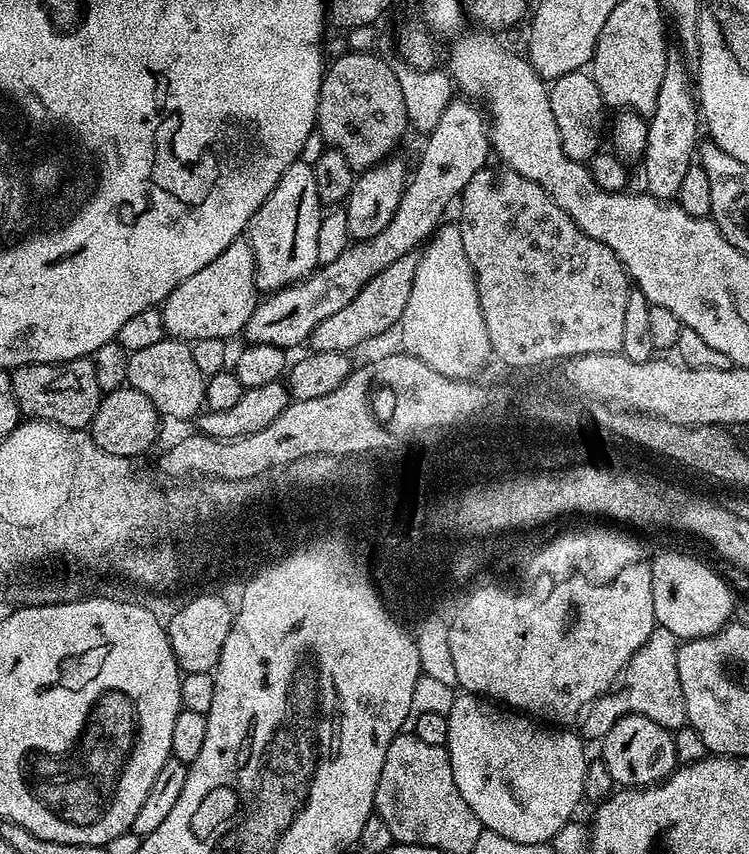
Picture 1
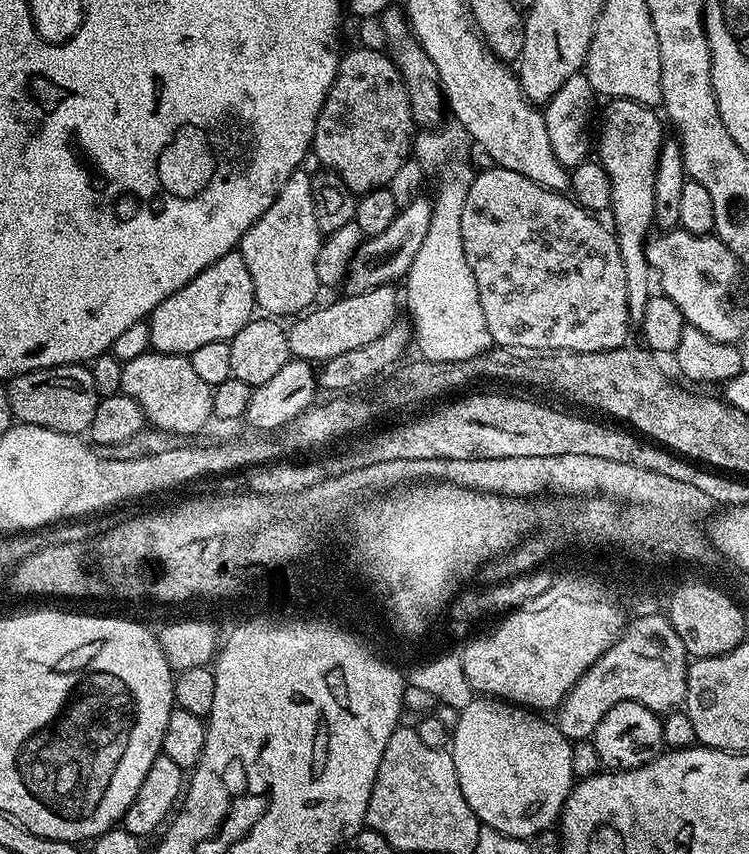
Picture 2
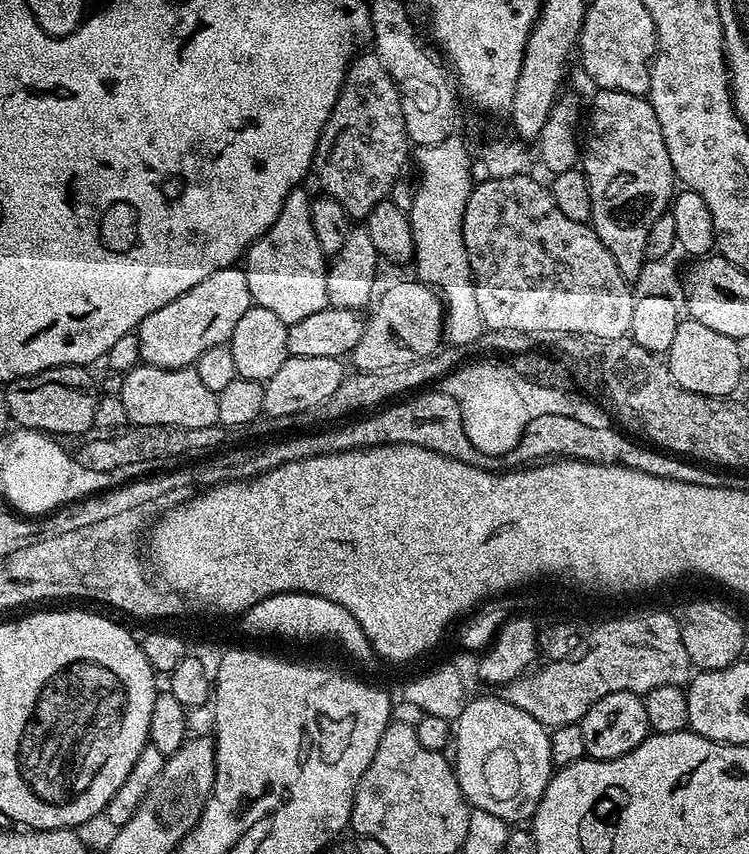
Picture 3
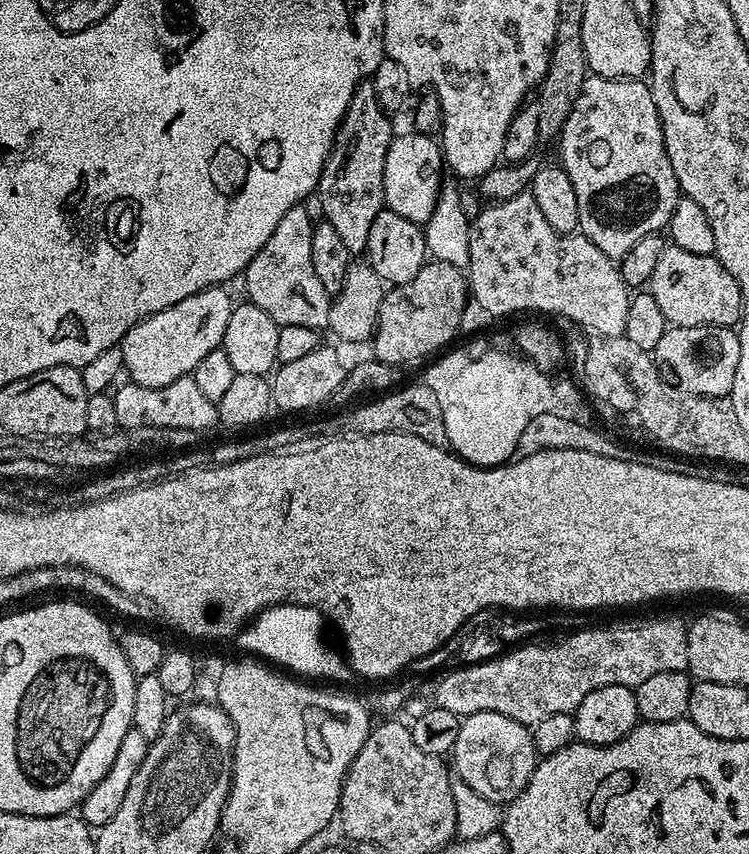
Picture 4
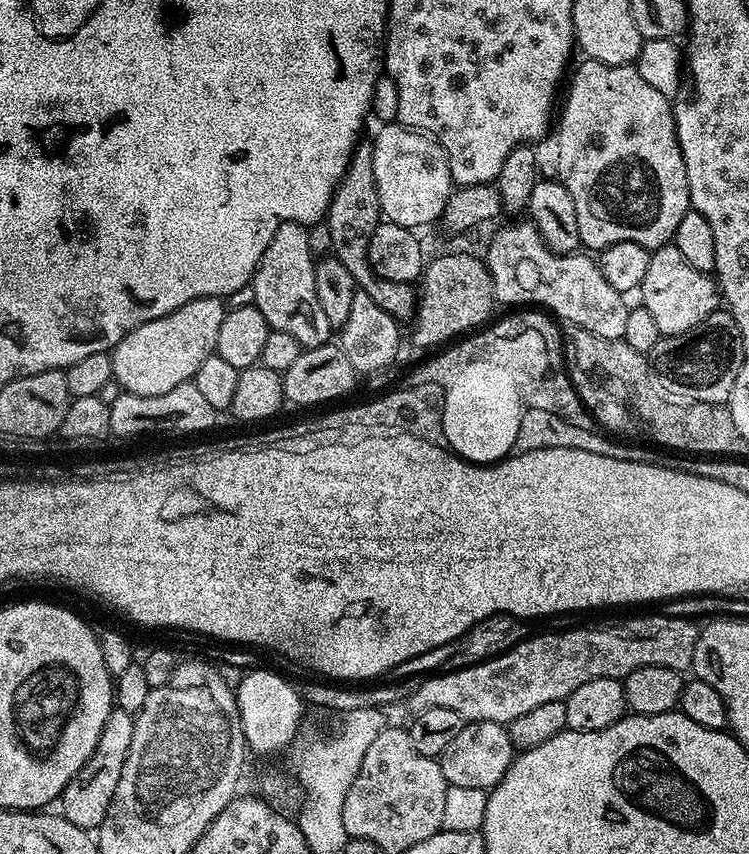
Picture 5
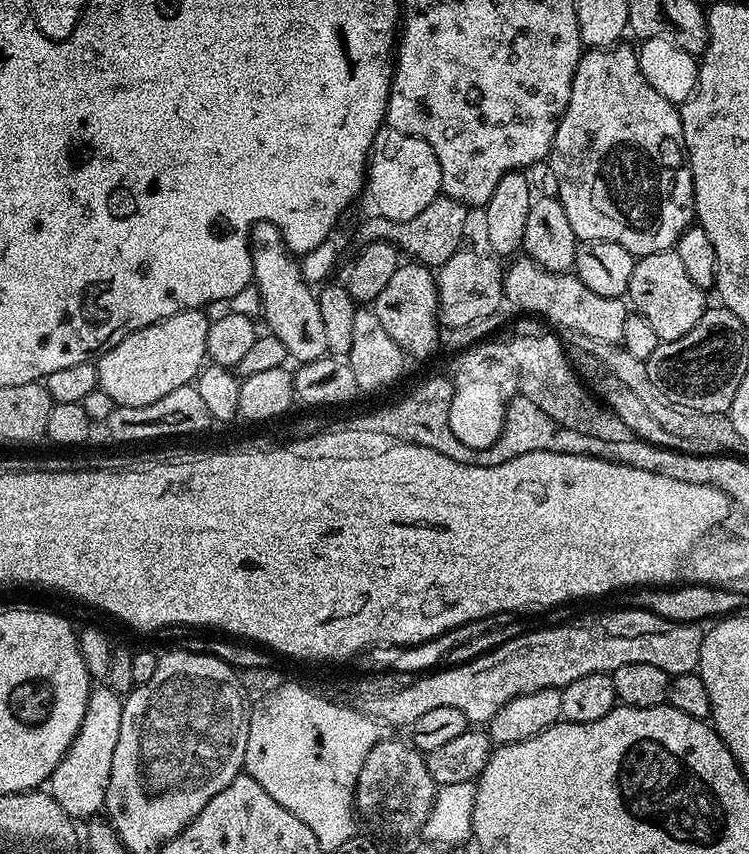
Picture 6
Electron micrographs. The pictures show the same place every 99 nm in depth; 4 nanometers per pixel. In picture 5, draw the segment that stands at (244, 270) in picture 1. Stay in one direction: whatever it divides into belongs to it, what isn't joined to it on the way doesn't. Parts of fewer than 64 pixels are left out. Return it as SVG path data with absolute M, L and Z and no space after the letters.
M203 296L186 302L178 310L162 318L154 318L126 334L116 343L110 355L112 358L113 381L123 391L139 396L166 394L174 386L189 383L195 377L198 366L216 351L218 329L226 311L223 299Z

